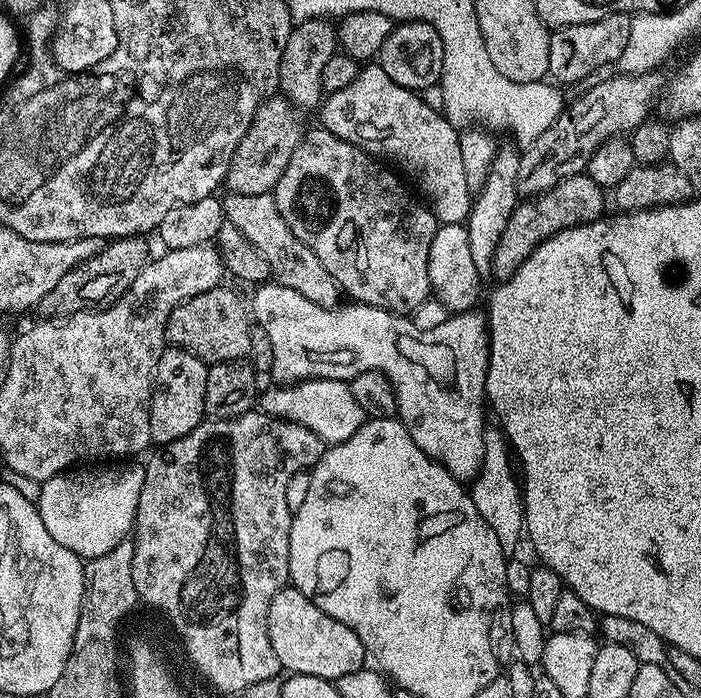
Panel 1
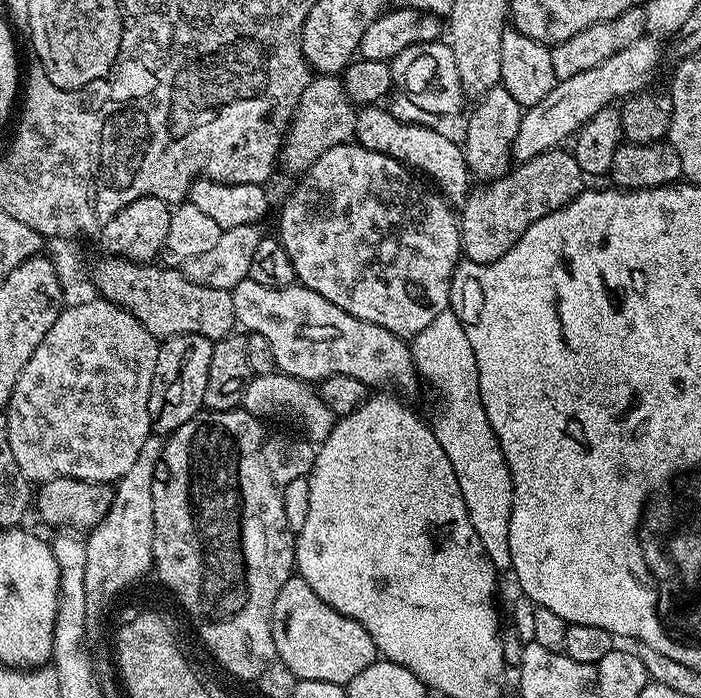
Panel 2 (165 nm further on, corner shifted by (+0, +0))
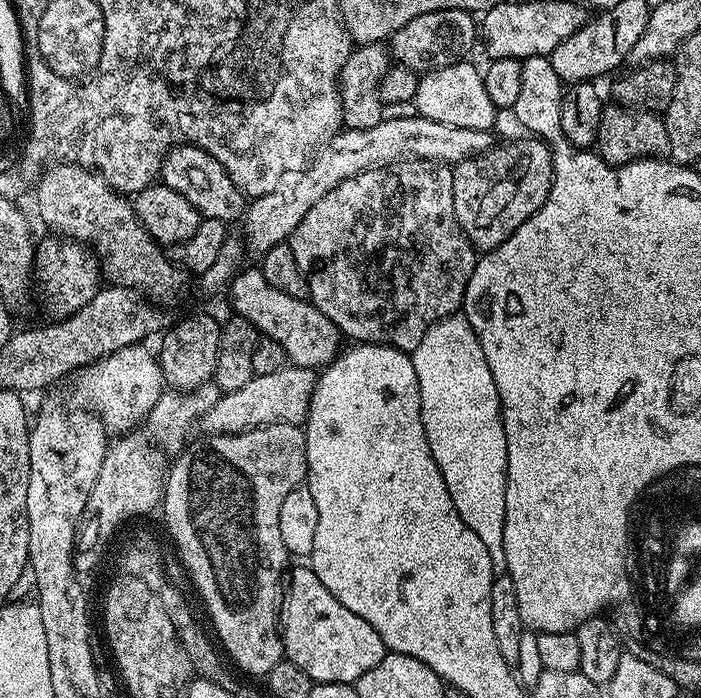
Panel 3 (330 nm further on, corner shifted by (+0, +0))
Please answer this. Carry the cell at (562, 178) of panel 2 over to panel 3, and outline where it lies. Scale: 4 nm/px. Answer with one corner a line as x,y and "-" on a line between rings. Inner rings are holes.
539,138
524,139
528,140
512,140
505,148
497,147
480,156
466,158
452,168
454,218
458,218
458,226
477,253
490,252
502,242
506,242
506,238
510,238
510,234
514,234
518,226
529,220
548,200
552,185
552,151

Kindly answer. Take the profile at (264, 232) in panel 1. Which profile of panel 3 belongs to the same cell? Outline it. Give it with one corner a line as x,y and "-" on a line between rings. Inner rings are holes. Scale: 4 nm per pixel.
191,143
177,144
164,155
159,179
170,190
178,190
178,194
182,194
190,206
200,211
201,217
231,222
236,219
239,221
245,215
246,197
238,190
238,186
234,186
222,162

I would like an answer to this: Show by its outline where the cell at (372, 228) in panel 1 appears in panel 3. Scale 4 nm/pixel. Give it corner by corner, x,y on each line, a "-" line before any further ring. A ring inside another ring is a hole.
404,160
401,164
392,164
389,168
370,170
366,174
358,174
354,178
346,178
342,186
334,186
322,202
317,202
298,222
298,226
292,231
290,243
294,250
294,259
298,261
298,267
302,274
306,274
308,283
308,300
315,308
322,310
330,322
349,341
361,344
385,344
396,348
399,352
411,353
422,342
422,334
430,330
434,322
442,318
459,313
464,303
466,286
470,282
470,274
474,270
478,259
478,253
472,247
471,242
464,237
464,231
458,226
458,218
454,218
454,186
452,185
452,168
434,160

